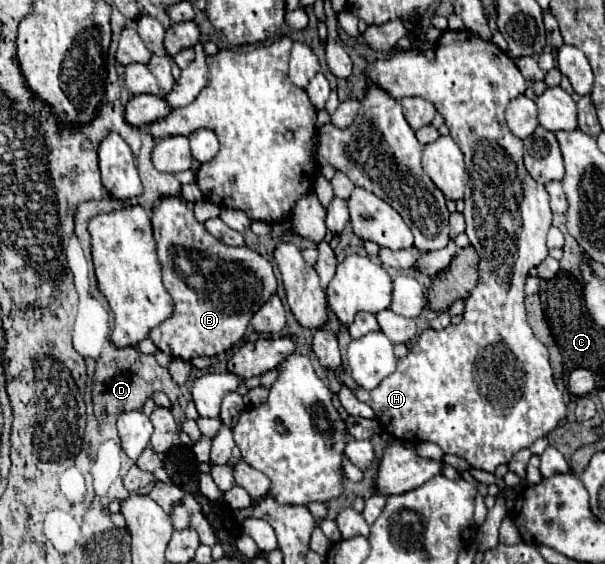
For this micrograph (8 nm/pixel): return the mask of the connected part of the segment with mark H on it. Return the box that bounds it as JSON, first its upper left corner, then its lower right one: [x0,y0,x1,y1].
[355,31,567,473]

